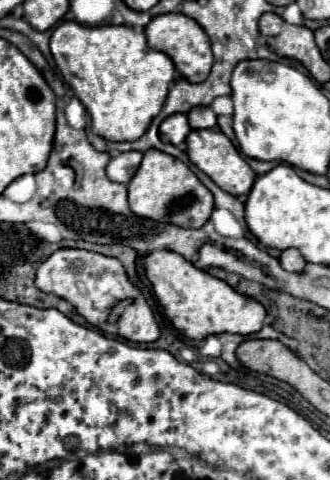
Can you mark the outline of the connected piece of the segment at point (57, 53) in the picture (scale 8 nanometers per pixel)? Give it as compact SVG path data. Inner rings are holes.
M64 21L58 25L50 39L52 57L64 77L72 87L74 95L82 101L86 111L92 117L92 133L108 141L134 141L146 133L152 119L164 107L170 85L176 77L176 67L166 57L166 53L150 49L142 29L126 25L104 25L104 27L86 27L76 21Z

